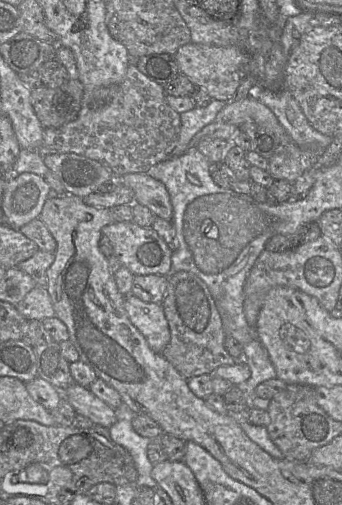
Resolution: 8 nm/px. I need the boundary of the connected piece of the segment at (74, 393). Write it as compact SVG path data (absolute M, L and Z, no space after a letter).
M73 383L62 393L76 414L89 418L95 425L110 428L116 422L115 409L94 395L88 387Z

